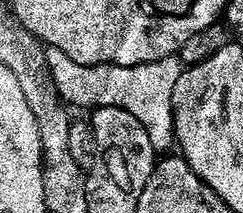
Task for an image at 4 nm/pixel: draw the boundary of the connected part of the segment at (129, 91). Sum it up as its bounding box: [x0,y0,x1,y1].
[45,46,185,151]

